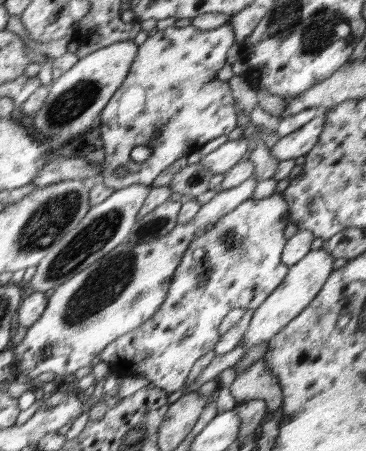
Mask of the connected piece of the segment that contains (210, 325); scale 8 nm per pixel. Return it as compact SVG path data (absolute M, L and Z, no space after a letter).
M275 191L262 199L248 199L216 221L215 227L196 237L184 254L184 264L180 264L180 272L174 272L168 296L160 305L152 320L142 324L134 331L119 336L101 354L101 360L111 364L110 373L118 376L143 375L155 387L167 393L183 388L190 369L198 358L210 352L219 341L218 326L233 308L245 308L255 311L262 306L273 291L276 291L287 276L288 268L278 268L280 254L284 244L284 228L290 224L291 209L282 192Z

